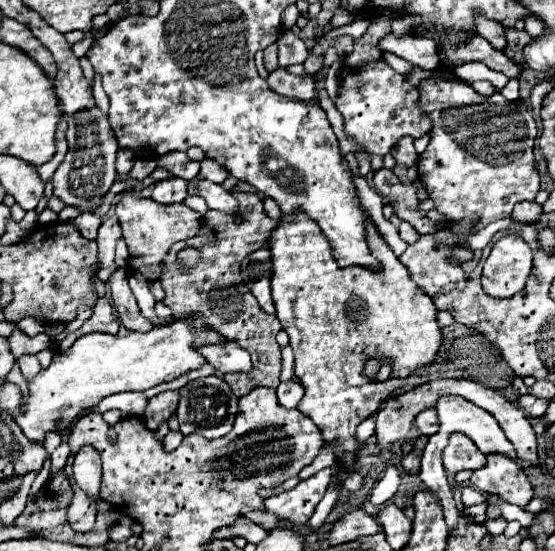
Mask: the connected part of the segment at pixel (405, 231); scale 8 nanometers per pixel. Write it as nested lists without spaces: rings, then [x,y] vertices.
[[[401,223],[399,225],[399,235],[401,239],[403,239],[405,243],[409,243],[409,245],[419,239],[419,233],[417,233],[409,223]]]

